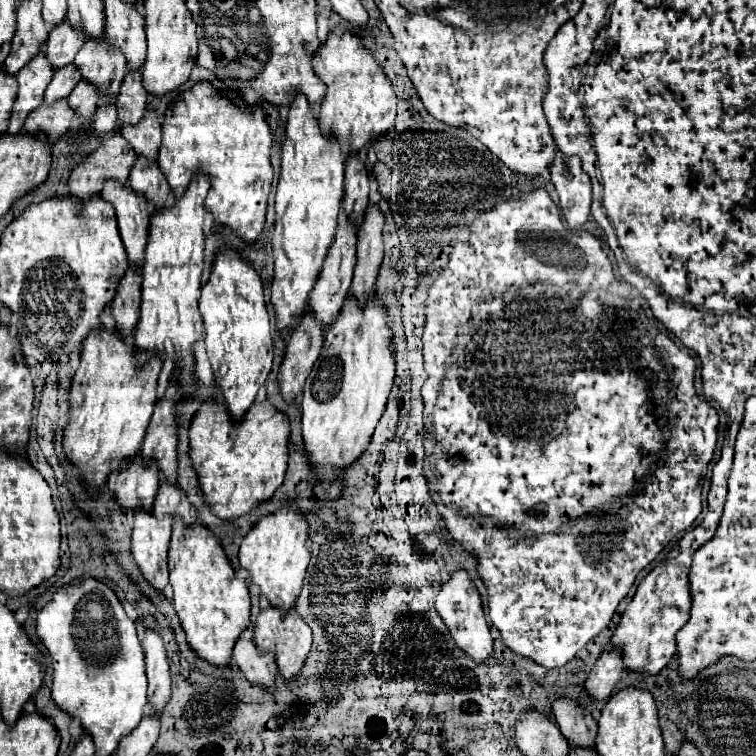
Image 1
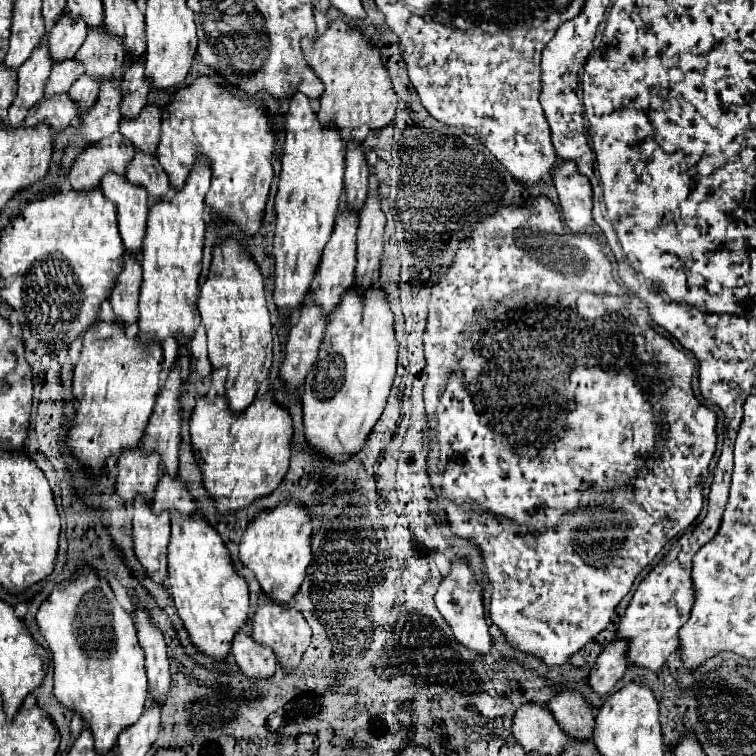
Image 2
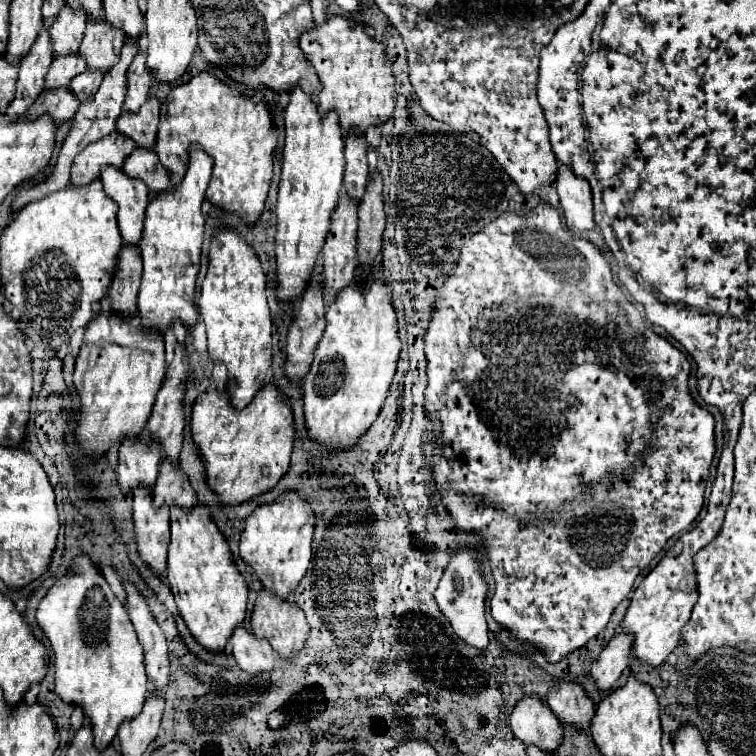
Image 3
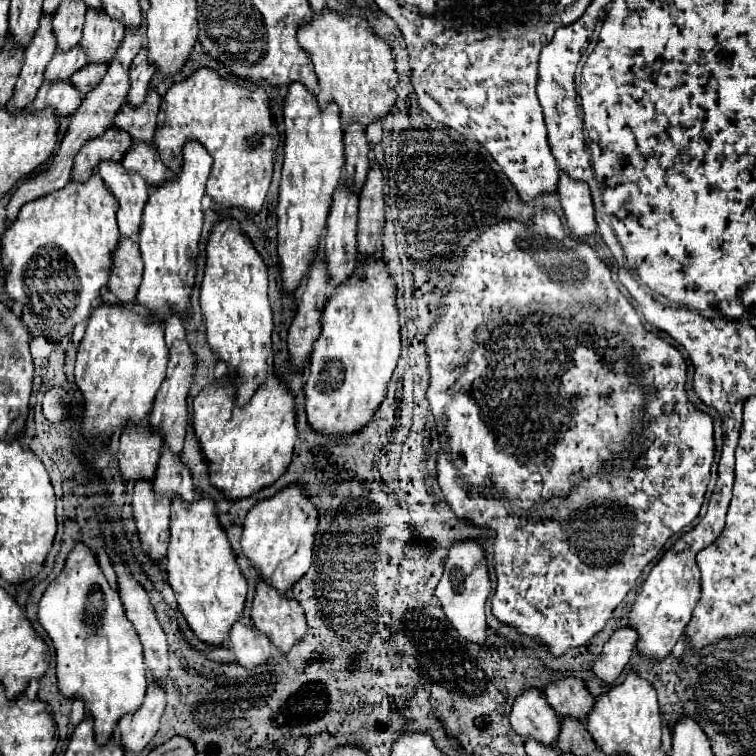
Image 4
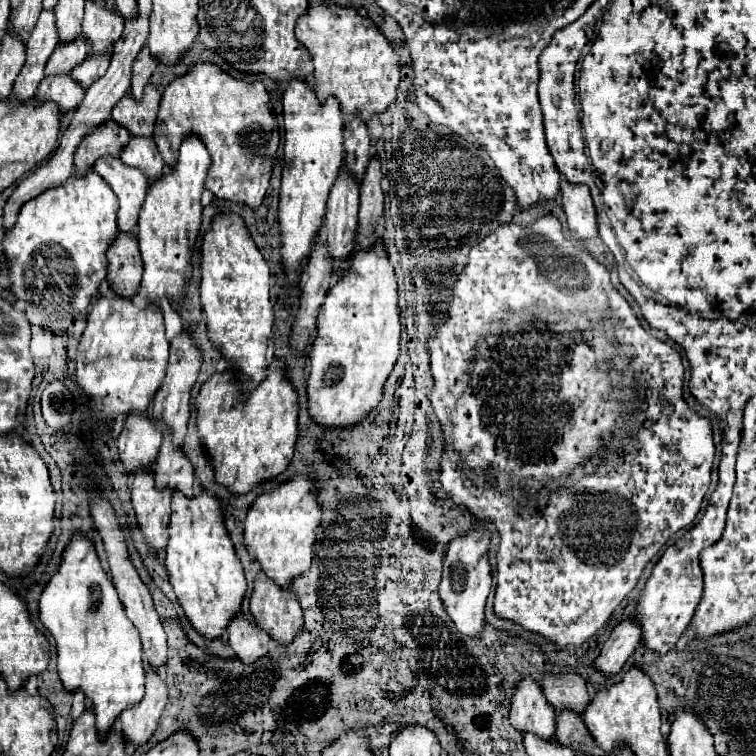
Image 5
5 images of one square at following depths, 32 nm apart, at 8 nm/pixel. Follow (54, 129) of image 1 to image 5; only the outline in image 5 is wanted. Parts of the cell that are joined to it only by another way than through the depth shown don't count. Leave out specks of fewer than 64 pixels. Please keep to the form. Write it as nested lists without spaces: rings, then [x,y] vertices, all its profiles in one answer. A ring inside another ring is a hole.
[[[58,74],[58,76],[46,76],[42,82],[40,82],[40,88],[38,88],[38,96],[40,98],[50,98],[54,100],[60,110],[70,110],[70,108],[76,108],[82,98],[86,96],[84,94],[86,90],[82,90],[82,86],[78,86],[78,82],[74,82],[74,78],[70,78],[70,74]]]

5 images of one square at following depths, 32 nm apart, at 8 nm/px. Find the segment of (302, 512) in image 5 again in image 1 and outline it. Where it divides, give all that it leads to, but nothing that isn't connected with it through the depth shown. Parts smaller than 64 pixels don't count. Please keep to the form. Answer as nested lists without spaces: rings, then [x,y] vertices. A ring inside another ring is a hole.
[[[280,508],[278,514],[260,518],[240,544],[240,566],[250,570],[252,582],[260,586],[260,594],[272,606],[278,606],[284,612],[292,608],[306,576],[306,568],[310,562],[310,550],[306,546],[308,532],[310,526],[304,514],[298,514],[298,510]]]

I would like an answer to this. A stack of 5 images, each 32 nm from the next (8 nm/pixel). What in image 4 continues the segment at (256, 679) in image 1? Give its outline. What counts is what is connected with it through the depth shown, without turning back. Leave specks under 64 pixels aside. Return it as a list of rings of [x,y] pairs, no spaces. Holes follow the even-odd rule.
[[[236,622],[230,628],[228,646],[234,650],[236,660],[246,668],[264,664],[274,654],[274,646],[270,640],[264,638],[264,634],[258,634],[258,630],[254,630],[254,626],[240,624],[240,622]]]

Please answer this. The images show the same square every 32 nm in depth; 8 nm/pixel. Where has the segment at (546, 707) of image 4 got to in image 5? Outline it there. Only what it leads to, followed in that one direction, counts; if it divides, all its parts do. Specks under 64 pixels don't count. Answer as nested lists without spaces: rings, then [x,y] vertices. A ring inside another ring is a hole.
[[[522,678],[522,682],[518,682],[518,686],[514,688],[510,722],[520,732],[534,732],[542,738],[554,738],[554,706],[546,702],[540,684],[536,684],[532,678]]]

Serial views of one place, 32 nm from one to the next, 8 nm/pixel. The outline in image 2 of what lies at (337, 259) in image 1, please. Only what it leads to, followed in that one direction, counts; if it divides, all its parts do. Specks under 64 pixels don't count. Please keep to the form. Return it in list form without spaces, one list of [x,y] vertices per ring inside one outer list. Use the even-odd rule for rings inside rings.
[[[342,200],[342,206],[338,210],[338,218],[334,222],[334,234],[330,236],[330,242],[326,244],[326,250],[322,254],[320,270],[312,282],[314,298],[324,308],[324,314],[330,314],[332,308],[340,302],[340,296],[344,290],[348,290],[354,282],[354,266],[356,266],[356,230],[358,230],[358,216],[346,206]]]

